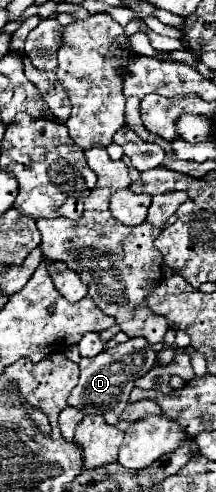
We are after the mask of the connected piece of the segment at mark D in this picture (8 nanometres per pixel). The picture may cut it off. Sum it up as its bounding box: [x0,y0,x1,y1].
[68,338,156,424]

